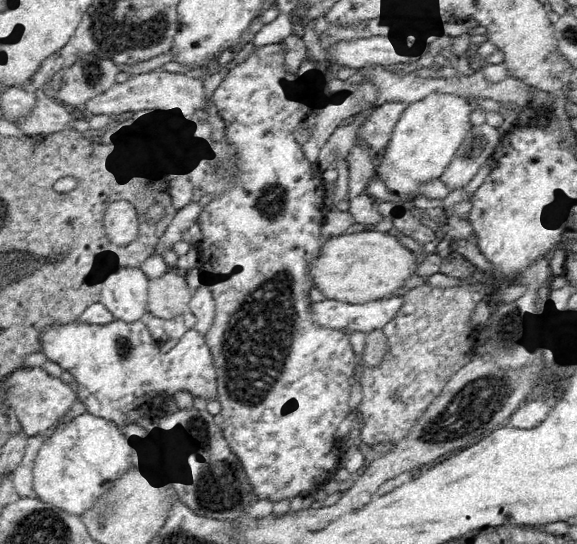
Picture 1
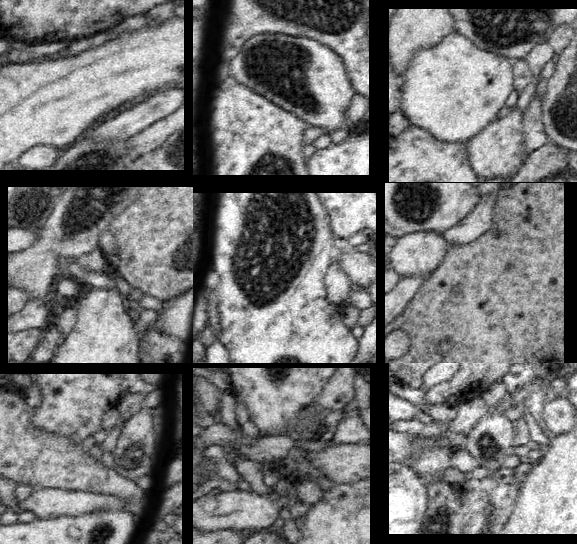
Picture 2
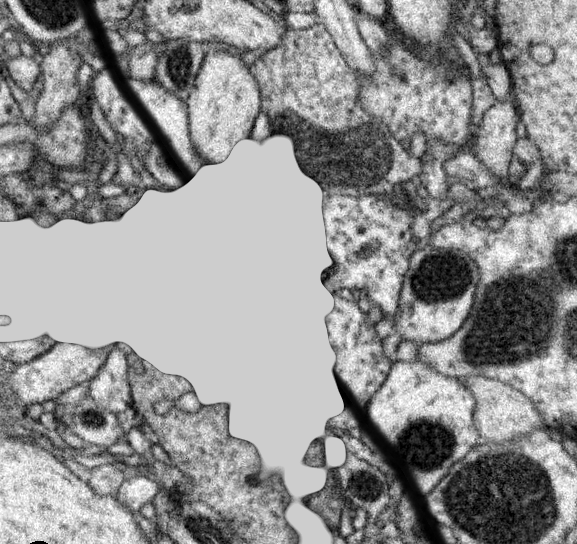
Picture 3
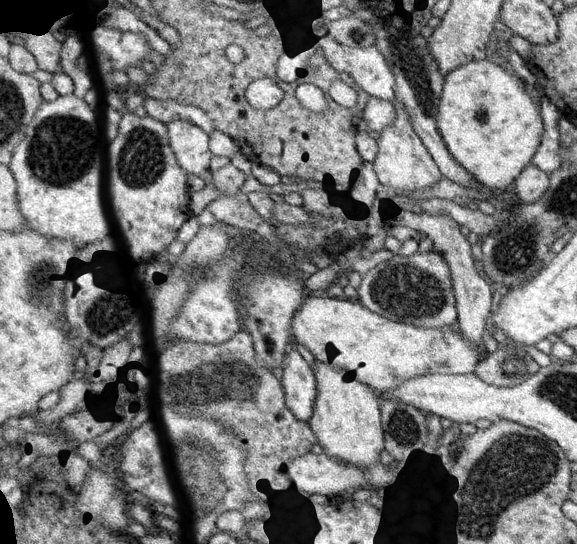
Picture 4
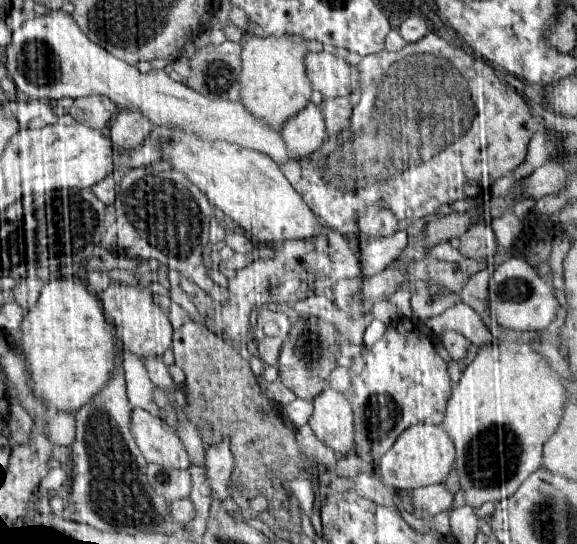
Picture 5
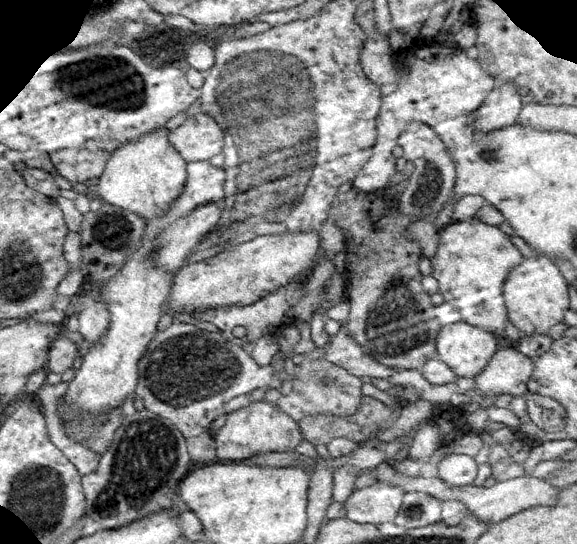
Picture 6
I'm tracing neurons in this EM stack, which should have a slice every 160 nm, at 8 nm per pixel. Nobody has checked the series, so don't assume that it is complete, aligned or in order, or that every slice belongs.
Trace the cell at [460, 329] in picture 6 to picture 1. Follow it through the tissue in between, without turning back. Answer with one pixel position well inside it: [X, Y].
[123, 293]

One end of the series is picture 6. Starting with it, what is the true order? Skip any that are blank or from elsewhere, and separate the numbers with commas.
6, 5, 4, 3, 2, 1

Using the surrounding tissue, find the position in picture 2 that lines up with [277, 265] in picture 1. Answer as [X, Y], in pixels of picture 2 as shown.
[269, 307]

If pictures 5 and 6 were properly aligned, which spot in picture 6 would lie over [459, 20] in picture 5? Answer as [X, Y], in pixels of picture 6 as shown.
[215, 15]

